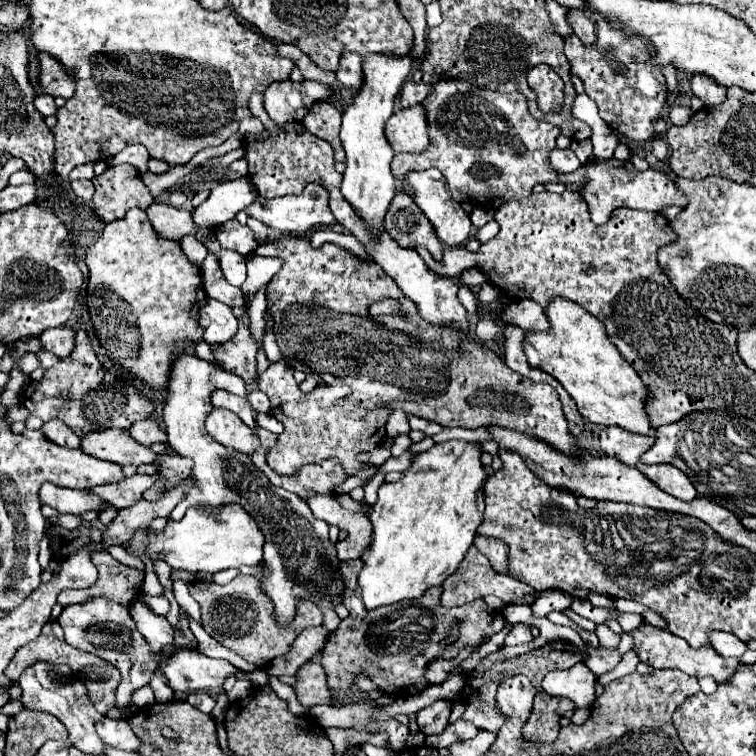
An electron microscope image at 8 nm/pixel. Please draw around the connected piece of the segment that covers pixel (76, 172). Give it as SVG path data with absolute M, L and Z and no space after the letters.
M91 161L91 163L83 163L79 167L75 167L69 175L69 179L93 179L99 173L103 173L107 169L107 161Z

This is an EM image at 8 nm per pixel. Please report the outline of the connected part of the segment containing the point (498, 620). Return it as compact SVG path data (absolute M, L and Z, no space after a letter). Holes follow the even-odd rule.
M361 559L341 561L341 575L345 581L343 605L349 609L349 617L341 621L337 631L329 635L321 651L321 665L327 671L327 683L335 693L347 693L353 685L353 675L367 673L383 693L403 697L417 695L429 685L425 679L425 667L433 659L451 659L467 643L479 647L485 639L503 629L503 613L489 609L483 599L475 599L463 607L441 609L441 587L433 587L429 593L423 593L413 601L399 601L397 605L365 609L357 583L359 571ZM453 627L457 627L459 635L451 645L443 647L441 641L451 635Z

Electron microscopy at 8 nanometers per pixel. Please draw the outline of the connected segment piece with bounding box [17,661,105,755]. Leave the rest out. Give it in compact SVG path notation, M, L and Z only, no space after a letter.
M37 661L21 673L17 685L23 691L21 703L23 703L25 709L45 711L45 713L55 715L67 727L69 743L73 747L81 749L83 753L103 755L103 741L97 737L95 723L101 721L101 717L105 717L105 715L101 715L93 707L93 703L89 699L89 693L85 689L85 683L73 673L73 669L69 665L49 665L47 661Z

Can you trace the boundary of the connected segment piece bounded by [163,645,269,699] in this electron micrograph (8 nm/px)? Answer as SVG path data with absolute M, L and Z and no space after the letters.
M175 645L175 653L171 655L171 659L169 659L167 667L163 669L163 673L169 681L169 687L175 691L175 697L179 697L179 699L185 699L189 693L195 693L195 691L201 691L201 689L211 689L211 687L217 689L225 683L225 679L229 675L245 675L255 689L263 689L265 685L269 685L267 673L263 669L241 671L225 659L209 659L209 657L197 653L197 649L187 649L187 647L179 647L179 645Z

